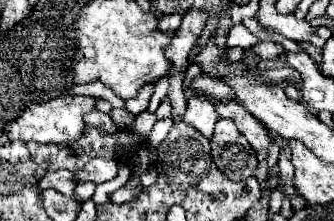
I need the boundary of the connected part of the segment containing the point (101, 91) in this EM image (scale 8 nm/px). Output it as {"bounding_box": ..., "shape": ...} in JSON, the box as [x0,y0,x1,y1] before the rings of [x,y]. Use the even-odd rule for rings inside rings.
{"bounding_box":[70,81,126,109],"shape":[[[94,81],[94,83],[88,83],[88,85],[74,85],[70,93],[74,93],[74,95],[76,93],[82,93],[82,95],[90,95],[90,97],[102,97],[102,99],[106,99],[116,109],[124,109],[124,105],[126,105],[120,97],[116,97],[112,93],[112,89],[108,89],[100,81]]]}

